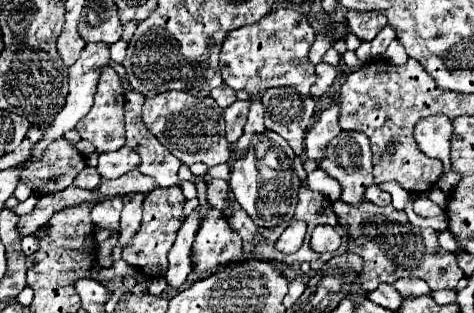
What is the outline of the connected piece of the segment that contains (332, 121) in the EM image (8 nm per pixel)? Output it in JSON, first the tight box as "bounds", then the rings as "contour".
{"bounds":[304,100,342,160],"contour":[[[340,100],[334,102],[330,106],[330,110],[324,110],[312,124],[312,128],[306,134],[304,146],[306,146],[306,156],[310,160],[320,160],[324,156],[324,148],[326,144],[336,138],[342,128],[338,124],[338,116],[340,116]]]}

